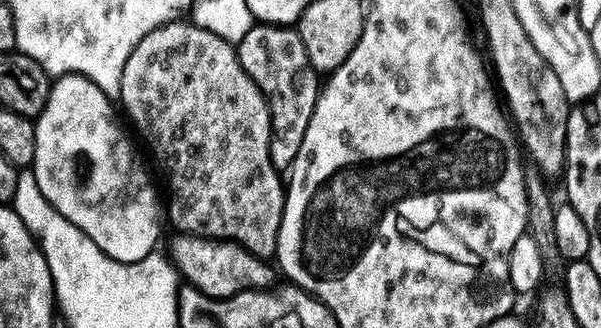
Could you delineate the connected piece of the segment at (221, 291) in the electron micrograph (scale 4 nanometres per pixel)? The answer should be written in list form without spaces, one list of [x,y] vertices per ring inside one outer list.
[[[180,232],[172,236],[174,238],[169,242],[167,254],[176,266],[178,275],[188,285],[199,288],[199,292],[207,296],[233,298],[246,292],[265,292],[274,285],[274,267],[266,259],[252,254],[247,248],[237,246],[233,242],[222,242],[215,238],[195,238],[192,234]]]

